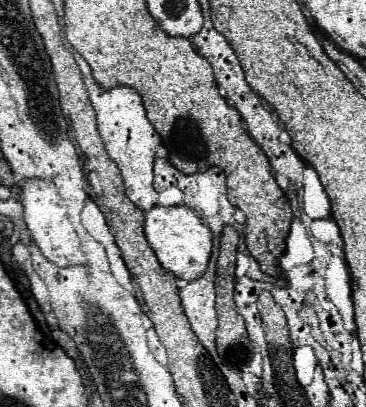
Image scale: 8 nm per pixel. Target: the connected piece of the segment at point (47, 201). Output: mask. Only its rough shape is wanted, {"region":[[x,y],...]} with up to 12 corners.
{"region":[[25,180],[31,240],[57,266],[85,264],[51,180]]}

